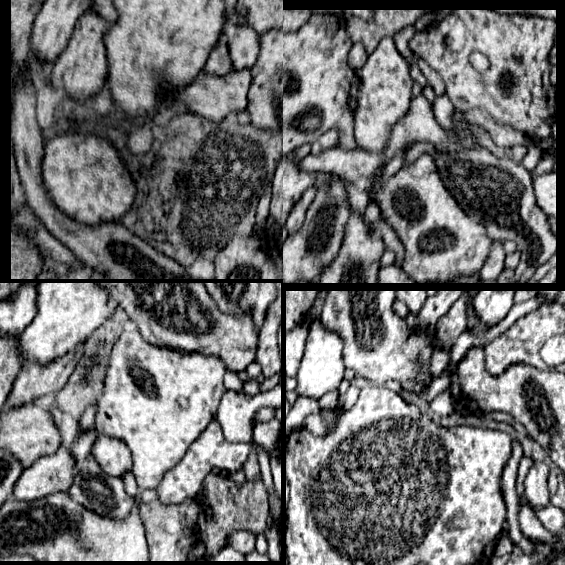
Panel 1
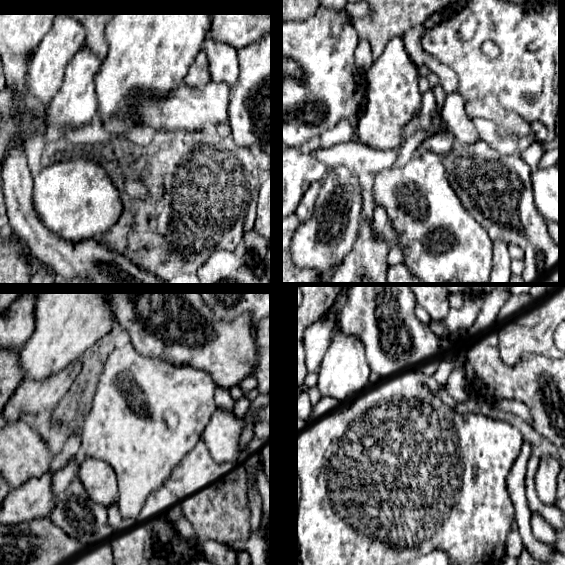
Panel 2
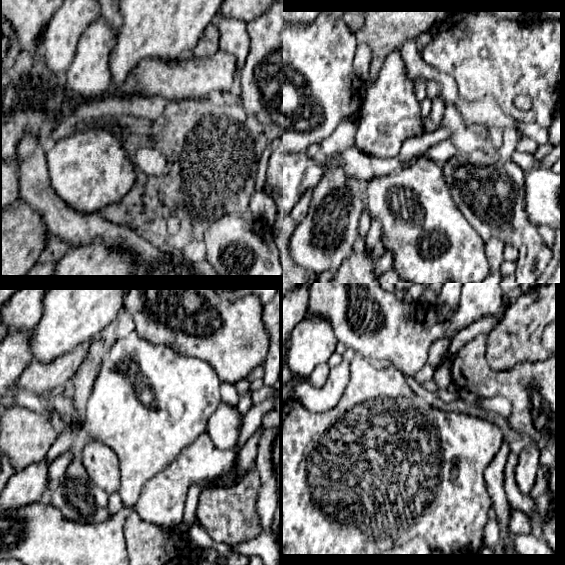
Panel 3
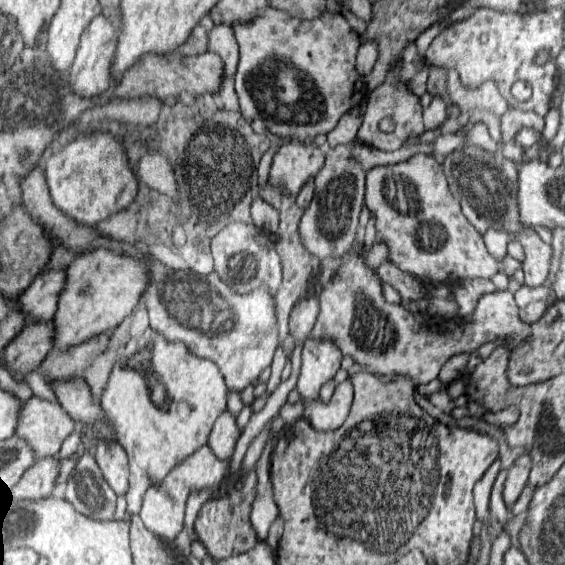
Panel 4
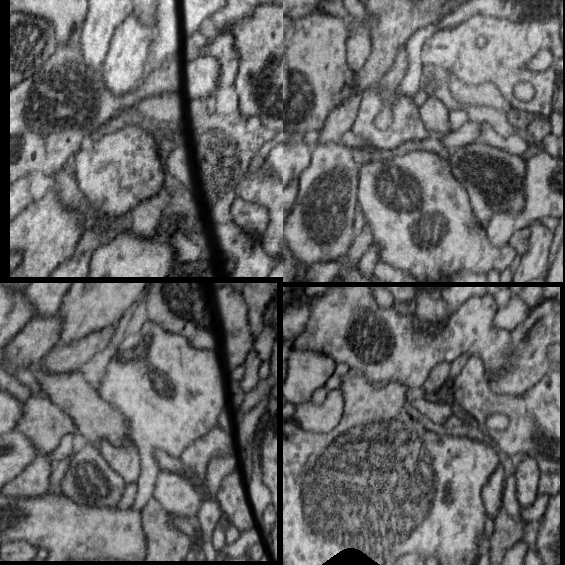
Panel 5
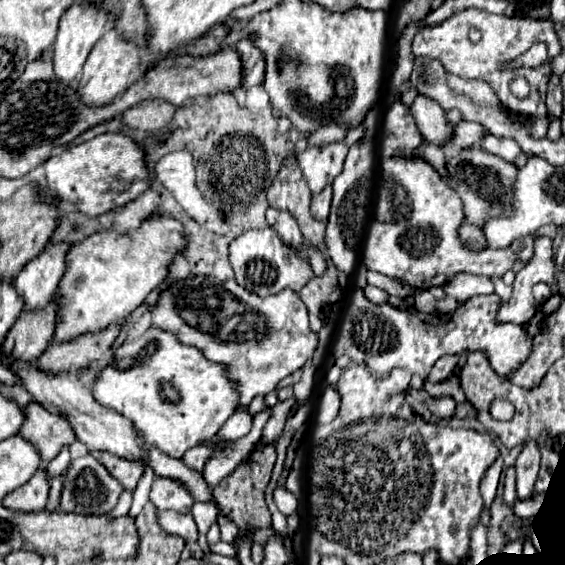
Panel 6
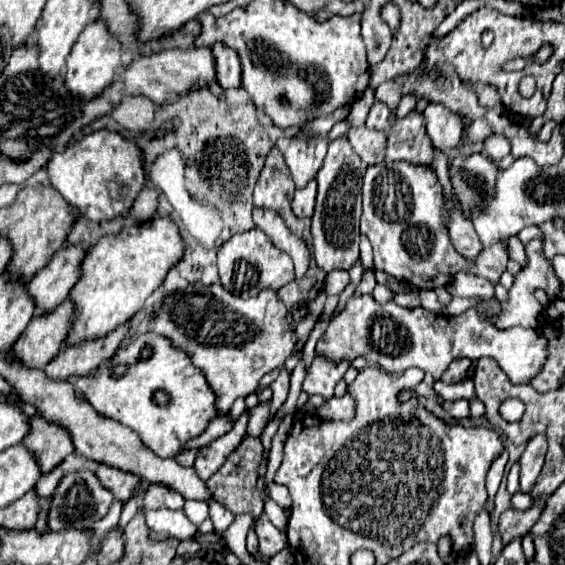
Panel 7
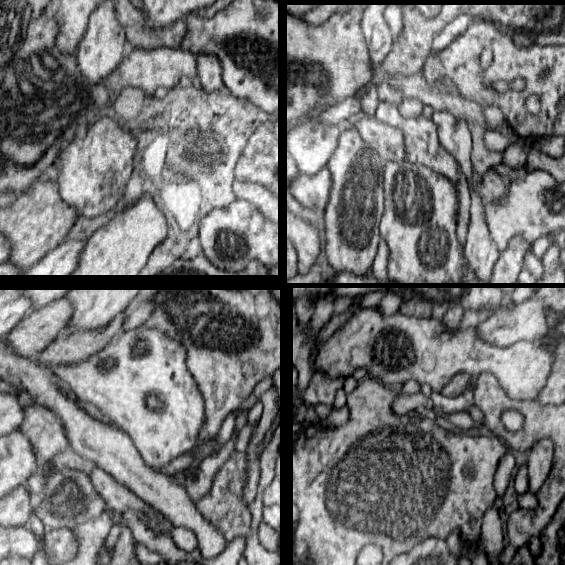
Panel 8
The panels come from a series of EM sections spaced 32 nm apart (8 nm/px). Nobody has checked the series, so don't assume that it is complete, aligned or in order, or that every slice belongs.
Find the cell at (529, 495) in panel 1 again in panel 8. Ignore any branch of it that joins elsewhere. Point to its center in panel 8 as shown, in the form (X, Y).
(540, 462)

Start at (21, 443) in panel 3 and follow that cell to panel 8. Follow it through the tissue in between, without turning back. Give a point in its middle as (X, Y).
(45, 430)

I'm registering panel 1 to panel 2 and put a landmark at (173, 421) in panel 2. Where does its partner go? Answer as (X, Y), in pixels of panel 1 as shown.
(186, 405)

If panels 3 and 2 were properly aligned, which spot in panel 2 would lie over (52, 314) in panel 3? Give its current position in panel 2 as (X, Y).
(47, 327)

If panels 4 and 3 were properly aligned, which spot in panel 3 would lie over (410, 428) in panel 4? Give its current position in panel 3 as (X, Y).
(406, 414)

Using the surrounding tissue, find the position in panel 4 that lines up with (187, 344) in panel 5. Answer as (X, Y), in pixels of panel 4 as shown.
(188, 354)

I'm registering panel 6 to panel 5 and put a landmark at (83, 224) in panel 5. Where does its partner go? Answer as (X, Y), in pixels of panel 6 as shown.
(53, 221)

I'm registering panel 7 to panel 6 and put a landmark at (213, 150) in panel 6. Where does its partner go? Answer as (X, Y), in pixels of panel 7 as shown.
(198, 149)

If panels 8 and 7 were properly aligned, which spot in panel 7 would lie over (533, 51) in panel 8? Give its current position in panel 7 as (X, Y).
(535, 30)

